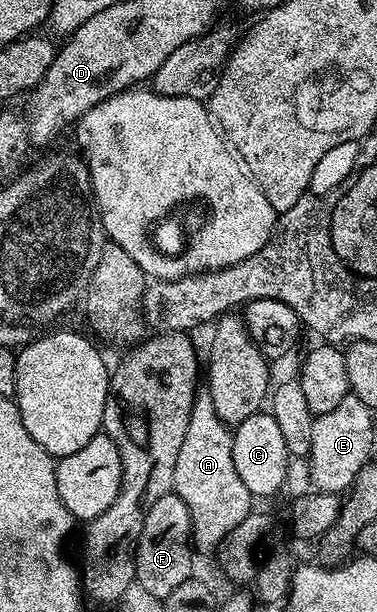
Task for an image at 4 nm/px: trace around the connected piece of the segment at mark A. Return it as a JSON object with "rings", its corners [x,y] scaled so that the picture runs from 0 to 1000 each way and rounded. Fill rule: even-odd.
{"rings":[[[546,642],[523,644],[509,663],[504,694],[493,694],[493,721],[472,734],[472,760],[462,760],[462,807],[499,827],[509,853],[507,892],[523,902],[570,902],[618,861],[671,840],[674,810],[653,799],[631,766],[621,766],[615,704],[568,672],[568,655]]]}

